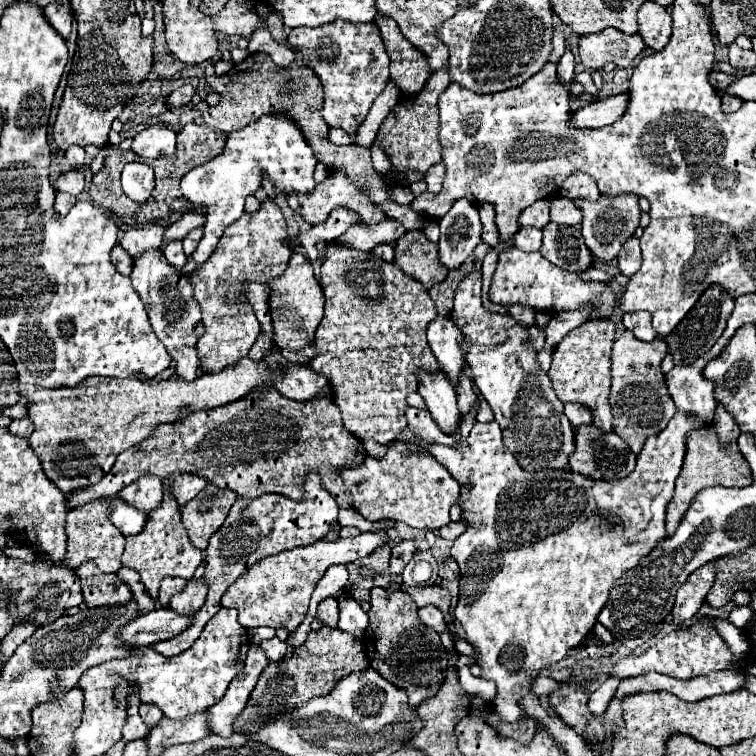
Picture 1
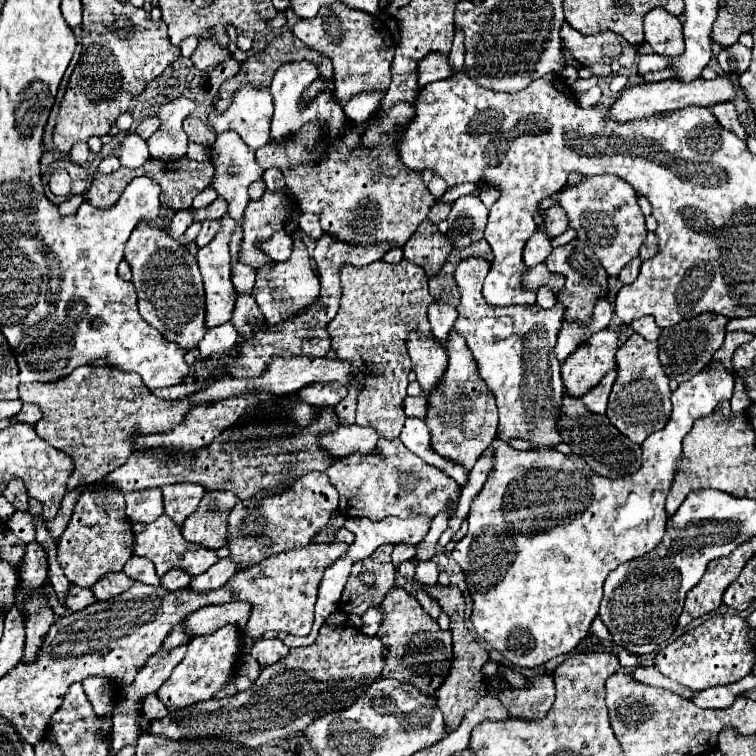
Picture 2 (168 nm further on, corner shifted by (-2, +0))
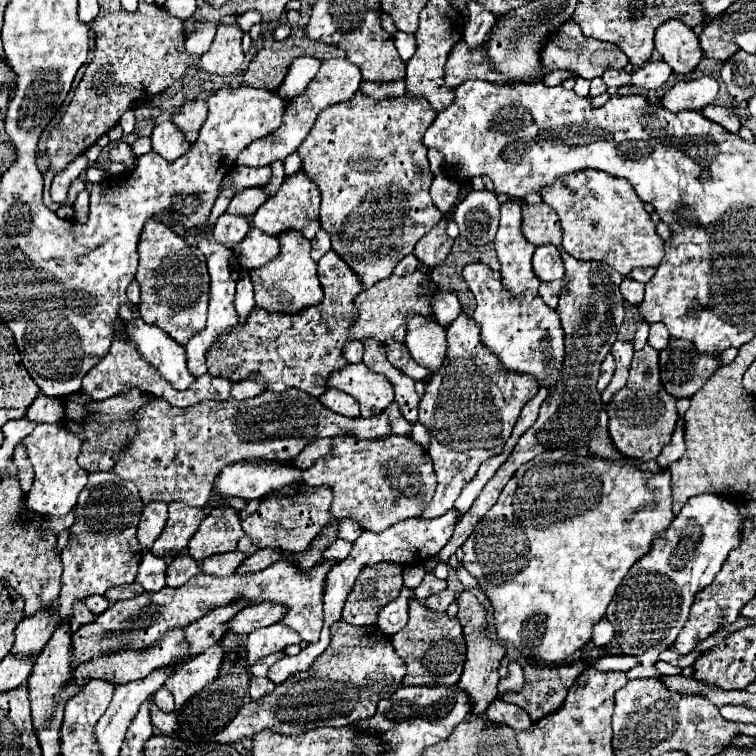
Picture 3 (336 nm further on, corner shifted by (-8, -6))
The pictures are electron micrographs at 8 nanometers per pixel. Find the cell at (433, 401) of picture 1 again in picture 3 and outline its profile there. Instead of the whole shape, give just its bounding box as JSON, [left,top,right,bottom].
[406,314,446,372]

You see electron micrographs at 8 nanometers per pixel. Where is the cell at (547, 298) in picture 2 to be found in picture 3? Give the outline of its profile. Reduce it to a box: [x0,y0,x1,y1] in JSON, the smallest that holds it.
[532,246,564,282]

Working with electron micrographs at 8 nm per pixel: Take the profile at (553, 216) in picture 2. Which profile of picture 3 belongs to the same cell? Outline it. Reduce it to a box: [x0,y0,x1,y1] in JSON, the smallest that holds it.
[522,202,562,246]

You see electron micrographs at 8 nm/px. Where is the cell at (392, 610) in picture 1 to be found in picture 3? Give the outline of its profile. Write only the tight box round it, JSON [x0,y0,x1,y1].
[390,600,466,686]

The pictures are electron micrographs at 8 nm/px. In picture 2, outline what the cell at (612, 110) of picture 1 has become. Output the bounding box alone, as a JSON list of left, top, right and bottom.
[608,76,738,122]

